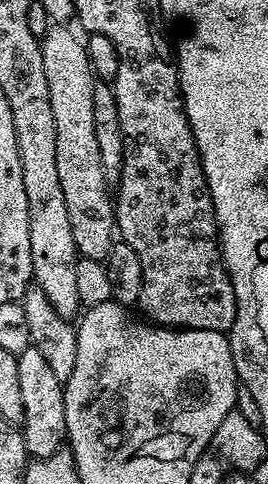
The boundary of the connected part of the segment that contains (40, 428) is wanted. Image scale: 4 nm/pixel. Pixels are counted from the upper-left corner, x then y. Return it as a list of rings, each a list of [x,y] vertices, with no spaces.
[[[32,344],[18,354],[16,368],[20,378],[20,395],[24,402],[24,423],[20,428],[26,452],[34,459],[55,455],[68,441],[64,419],[64,385],[56,379],[51,364]]]

